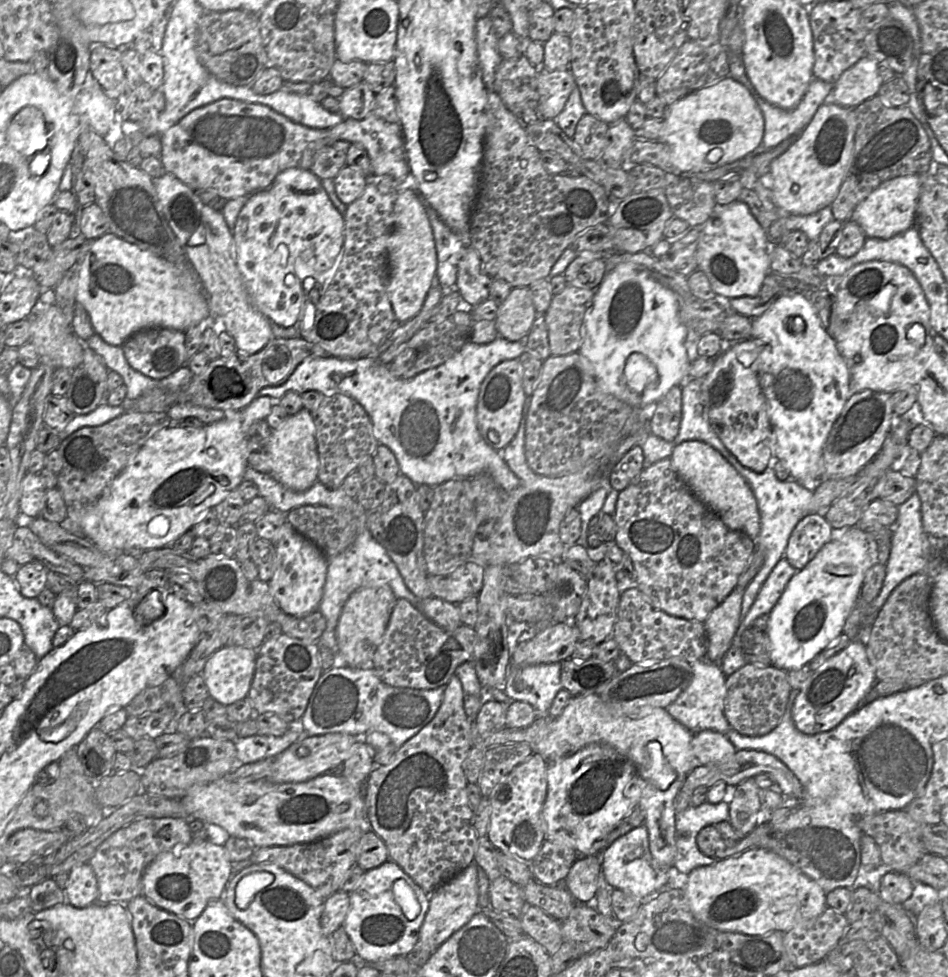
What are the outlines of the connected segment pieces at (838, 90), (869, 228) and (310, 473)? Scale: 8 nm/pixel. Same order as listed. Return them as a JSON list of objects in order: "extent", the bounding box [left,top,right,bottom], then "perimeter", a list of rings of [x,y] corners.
[{"extent":[831,56,882,109],"perimeter":[[[864,56],[834,84],[831,101],[844,108],[854,109],[877,96],[882,84],[878,61]]]},{"extent":[849,175,920,240],"perimeter":[[[906,175],[884,182],[856,207],[849,221],[856,222],[867,238],[887,240],[905,232],[915,225],[920,178],[920,175]]]},{"extent":[266,408,319,492],"perimeter":[[[306,408],[294,415],[288,415],[276,429],[272,429],[266,450],[272,460],[269,475],[286,488],[303,492],[318,481],[319,457],[315,424],[311,412]]]}]

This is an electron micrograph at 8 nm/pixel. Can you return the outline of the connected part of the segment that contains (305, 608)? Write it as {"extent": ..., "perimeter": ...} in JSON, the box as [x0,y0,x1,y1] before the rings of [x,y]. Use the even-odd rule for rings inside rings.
{"extent":[269,522,327,617],"perimeter":[[[285,522],[281,538],[275,544],[275,567],[269,588],[279,608],[287,615],[304,617],[317,611],[327,574],[327,559],[312,542],[298,534]]]}

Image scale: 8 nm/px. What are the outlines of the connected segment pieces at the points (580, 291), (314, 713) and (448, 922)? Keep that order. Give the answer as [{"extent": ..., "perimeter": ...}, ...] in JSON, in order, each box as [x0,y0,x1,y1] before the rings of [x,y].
[{"extent":[545,284,595,355],"perimeter":[[[567,284],[559,294],[553,296],[545,313],[551,355],[567,355],[580,350],[582,324],[595,291]]]},{"extent":[300,666,445,748],"perimeter":[[[348,666],[330,668],[322,672],[300,721],[303,731],[308,736],[346,733],[364,737],[368,732],[378,731],[387,735],[394,746],[399,748],[434,718],[442,703],[444,689],[445,686],[424,690],[392,687],[383,683],[372,668],[360,669]]]},{"extent":[414,861,478,953],"perimeter":[[[474,861],[430,894],[429,908],[420,928],[418,942],[414,950],[427,950],[433,953],[452,934],[467,924],[478,911],[478,865]]]}]

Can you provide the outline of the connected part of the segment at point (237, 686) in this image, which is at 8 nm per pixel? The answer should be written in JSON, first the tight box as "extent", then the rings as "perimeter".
{"extent":[202,645,257,706],"perimeter":[[[226,645],[206,662],[202,677],[209,696],[228,706],[248,696],[255,673],[257,649]]]}

